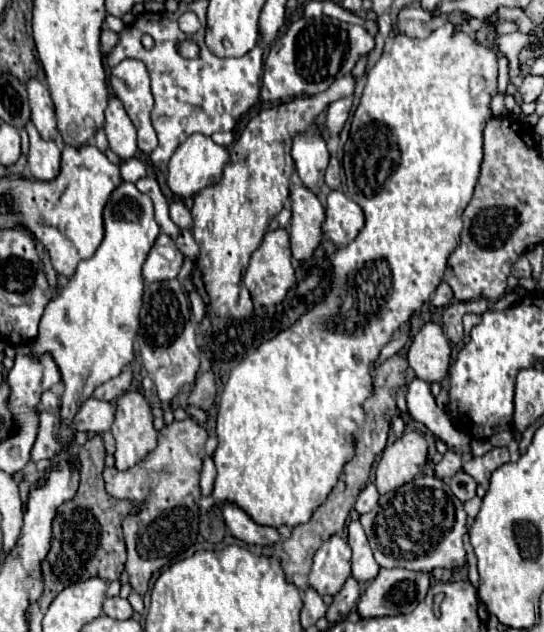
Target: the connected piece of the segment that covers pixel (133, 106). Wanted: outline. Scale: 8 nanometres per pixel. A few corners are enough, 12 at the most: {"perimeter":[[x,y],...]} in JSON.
{"perimeter":[[127,58],[109,84],[149,154],[157,136],[153,94],[143,62]]}

